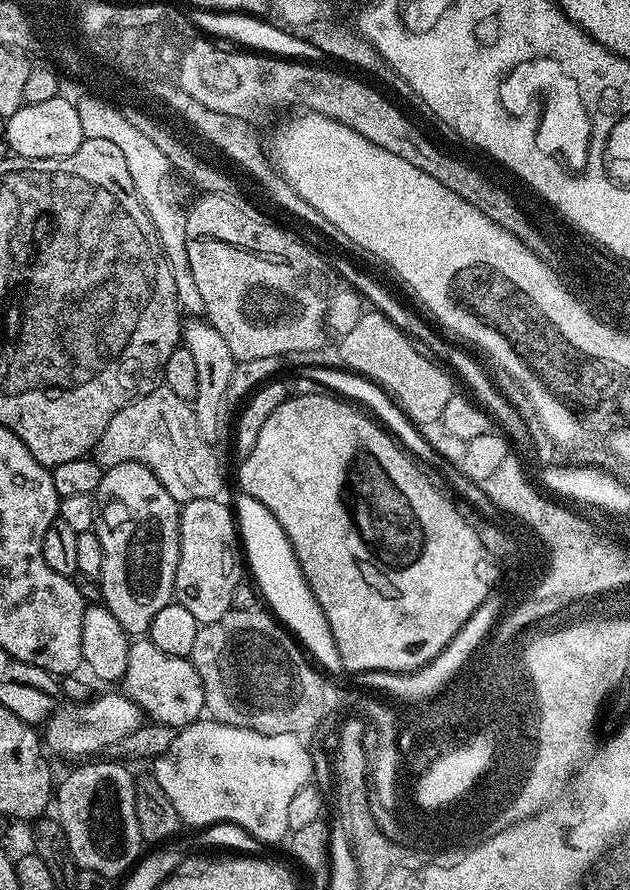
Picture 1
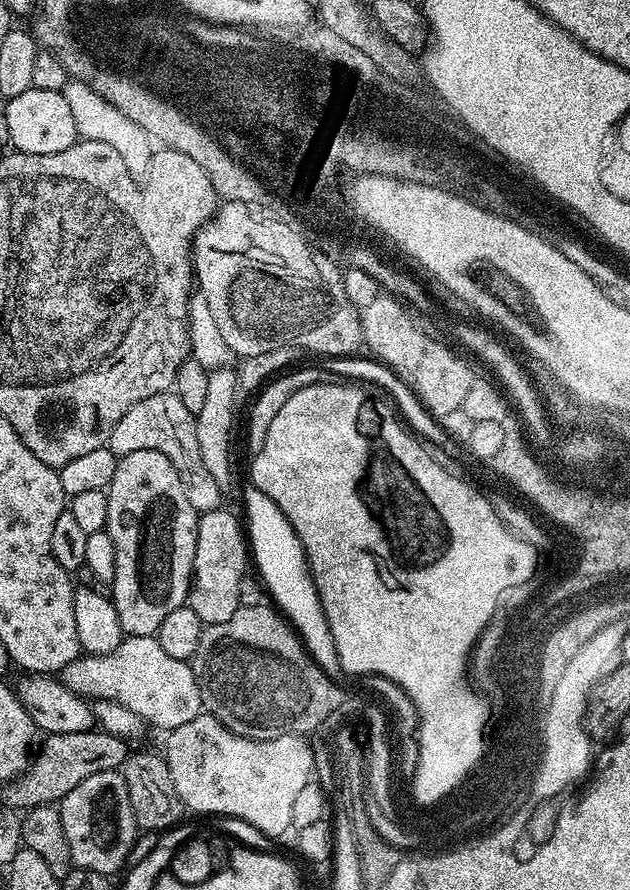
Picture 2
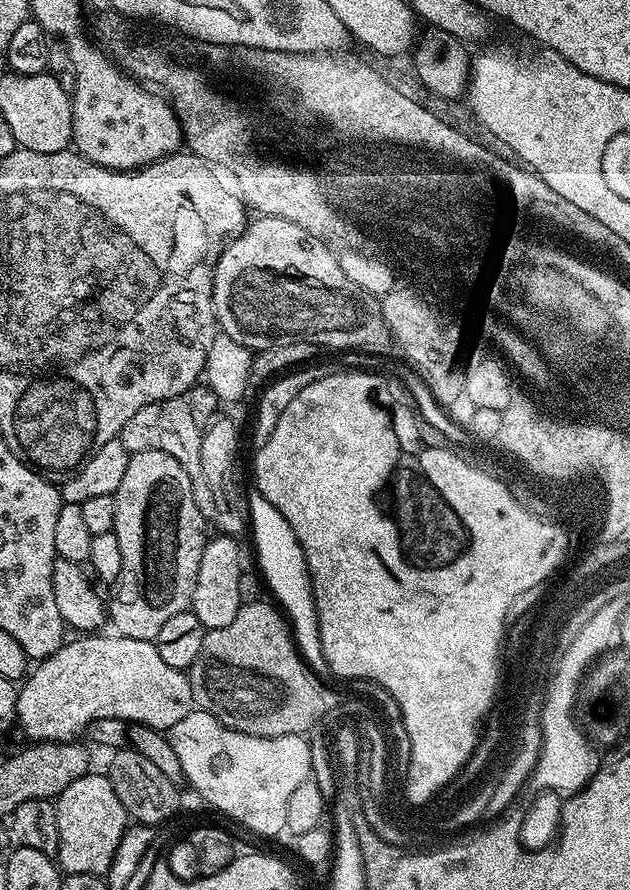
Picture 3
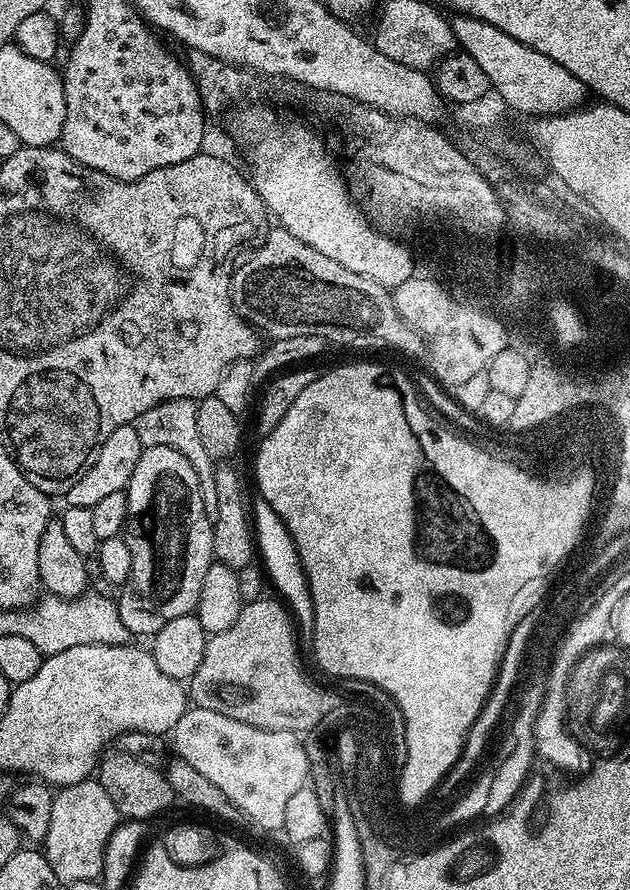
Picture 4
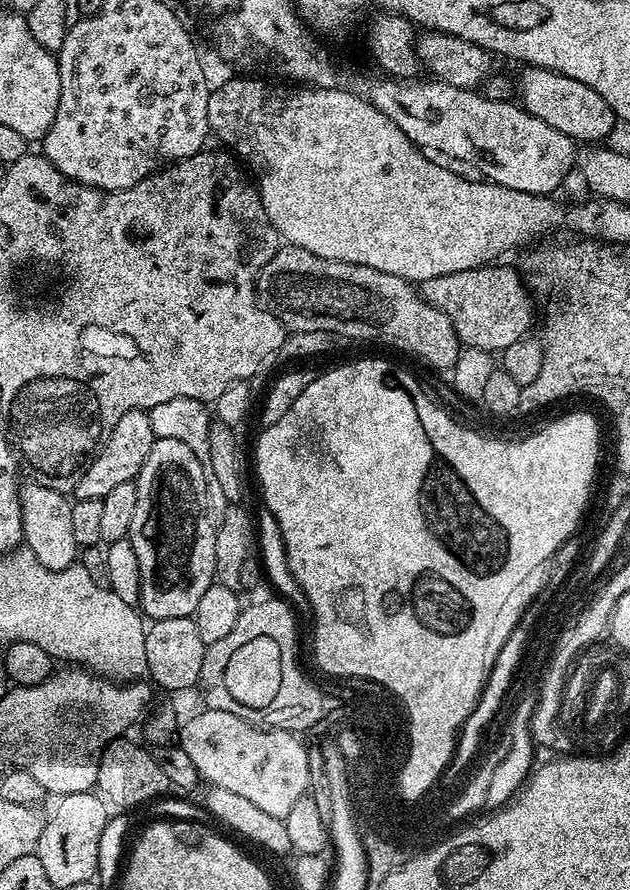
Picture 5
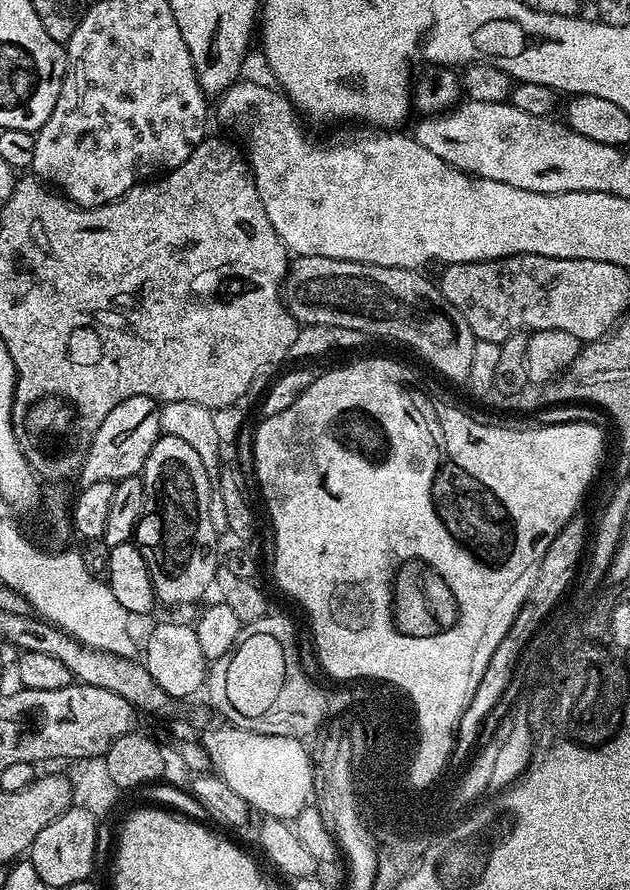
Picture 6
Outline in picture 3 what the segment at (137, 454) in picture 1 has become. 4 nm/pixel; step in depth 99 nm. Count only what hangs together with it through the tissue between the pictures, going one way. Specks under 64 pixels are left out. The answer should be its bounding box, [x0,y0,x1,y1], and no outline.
[119,399,215,521]

